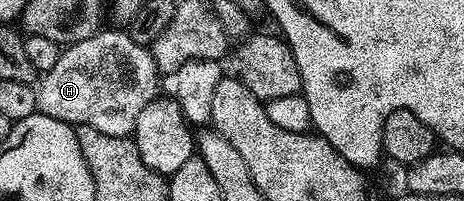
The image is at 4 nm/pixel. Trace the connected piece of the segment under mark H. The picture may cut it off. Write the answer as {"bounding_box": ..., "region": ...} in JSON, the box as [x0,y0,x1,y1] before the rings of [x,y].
{"bounding_box":[35,27,158,137],"region":[[[104,27],[100,32],[90,35],[90,39],[67,46],[61,52],[58,63],[54,63],[54,67],[50,67],[50,71],[39,78],[35,91],[36,112],[50,115],[50,119],[65,121],[73,127],[89,125],[102,131],[102,135],[127,137],[135,130],[142,107],[158,96],[158,74],[149,46],[134,43],[131,32],[119,33],[116,29]]]}

